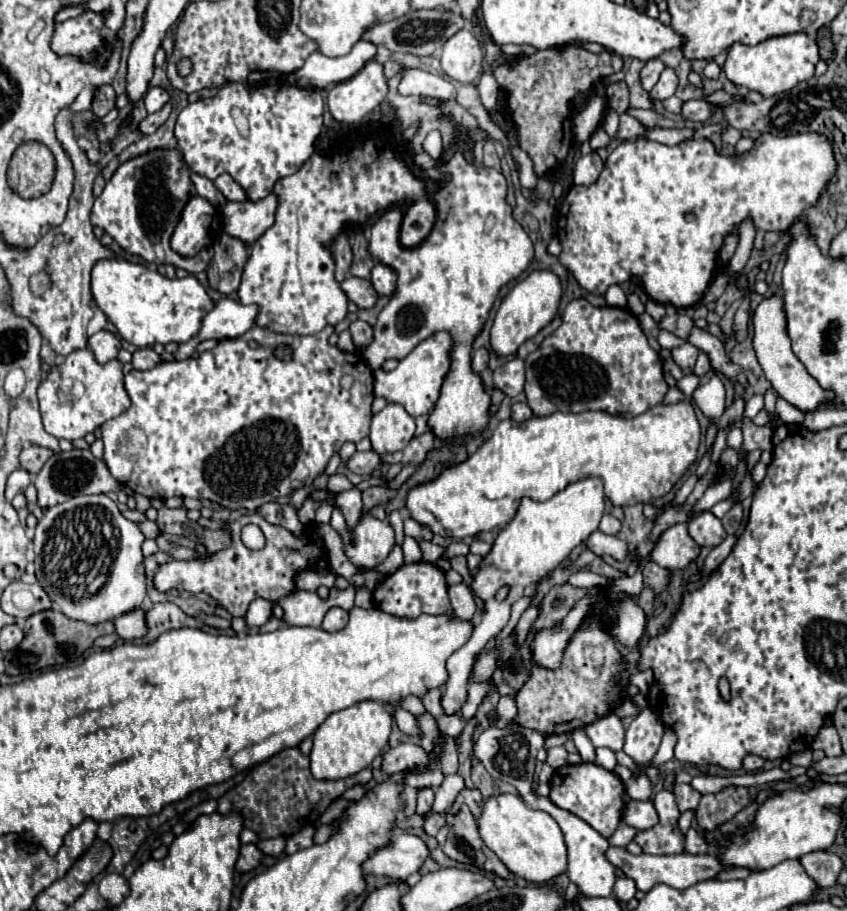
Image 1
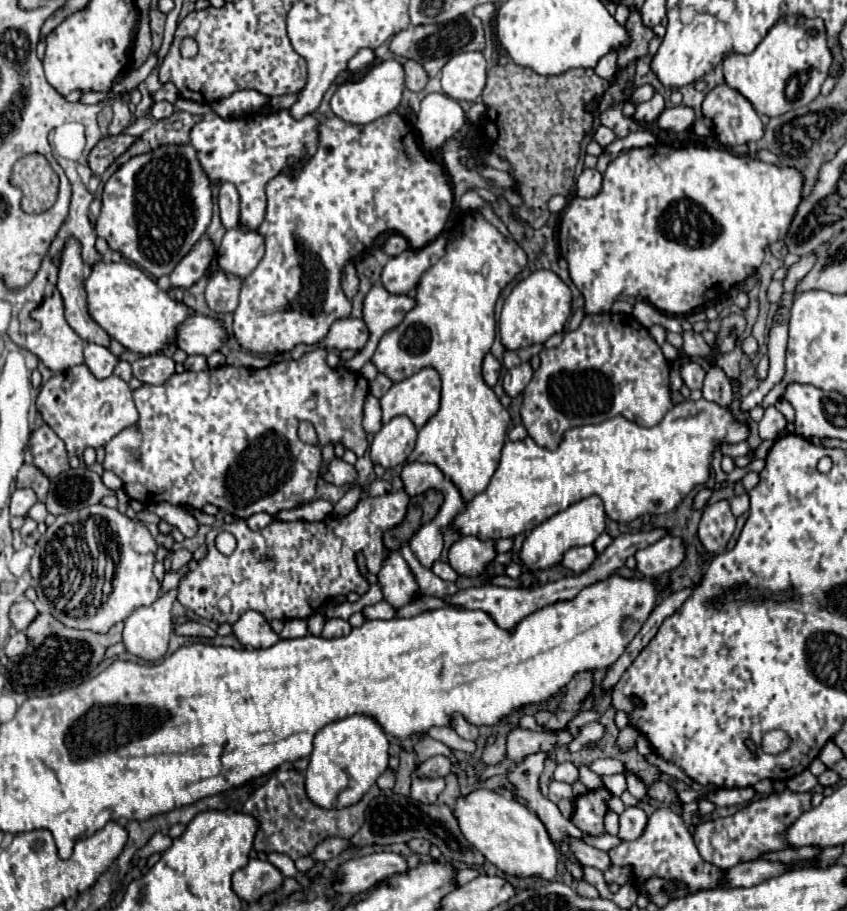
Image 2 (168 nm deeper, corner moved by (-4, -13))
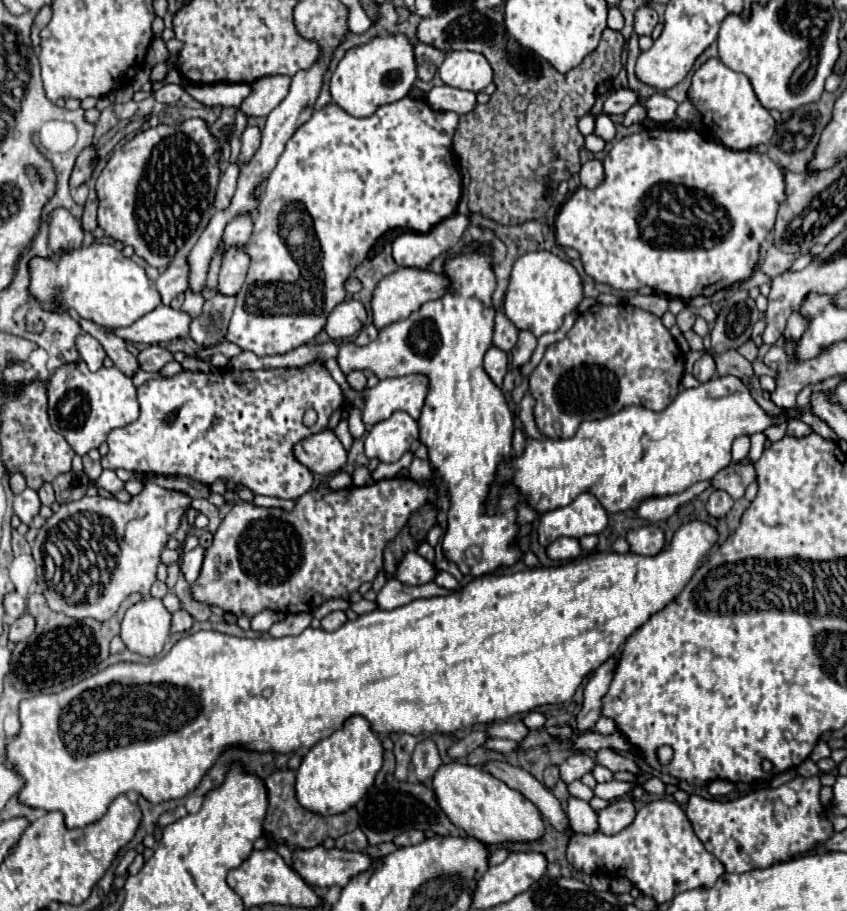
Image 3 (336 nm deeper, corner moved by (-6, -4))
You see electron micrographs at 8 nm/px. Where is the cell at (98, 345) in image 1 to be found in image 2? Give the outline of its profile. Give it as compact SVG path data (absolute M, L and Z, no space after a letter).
M88 342L84 348L84 362L96 378L108 378L112 376L114 366L118 364L118 358L106 346Z

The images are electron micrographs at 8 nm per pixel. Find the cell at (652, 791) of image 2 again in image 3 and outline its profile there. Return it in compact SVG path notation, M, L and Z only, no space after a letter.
M600 749L600 751L596 751L594 761L596 761L596 765L602 765L602 767L610 769L612 773L616 773L616 771L640 773L640 769L636 767L636 763L634 763L632 759L622 757L622 755L618 755L616 751L612 751L612 749Z

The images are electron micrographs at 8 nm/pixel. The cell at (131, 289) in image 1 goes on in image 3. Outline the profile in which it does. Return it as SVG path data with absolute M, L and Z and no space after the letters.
M94 241L88 247L58 251L54 257L32 257L28 271L28 293L44 311L70 311L102 327L130 327L138 317L162 305L160 293L144 269L110 243Z

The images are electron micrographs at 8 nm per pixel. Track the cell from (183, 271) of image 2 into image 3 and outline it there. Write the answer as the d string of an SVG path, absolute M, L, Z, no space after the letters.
M170 265L158 279L156 291L160 291L162 303L170 305L170 301L188 289L188 265Z

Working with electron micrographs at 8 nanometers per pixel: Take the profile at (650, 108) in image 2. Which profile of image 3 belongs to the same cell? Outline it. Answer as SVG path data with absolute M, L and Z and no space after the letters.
M636 103L636 105L632 105L632 107L626 111L622 125L624 125L624 127L630 127L630 125L636 125L636 123L642 123L644 119L646 119L646 111L644 111L644 107L642 107L640 103Z

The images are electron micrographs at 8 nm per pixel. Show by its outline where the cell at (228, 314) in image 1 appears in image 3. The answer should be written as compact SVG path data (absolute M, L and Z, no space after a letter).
M160 305L156 307L156 311L142 315L136 323L132 323L132 327L110 329L110 331L130 343L144 343L144 345L166 343L178 337L188 337L190 317L184 311Z

